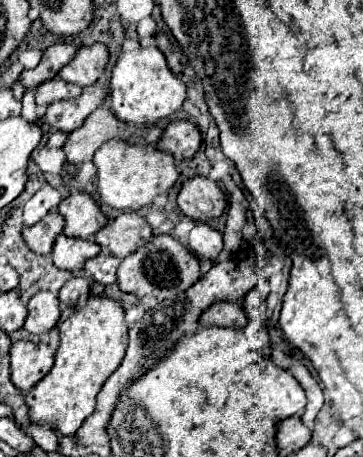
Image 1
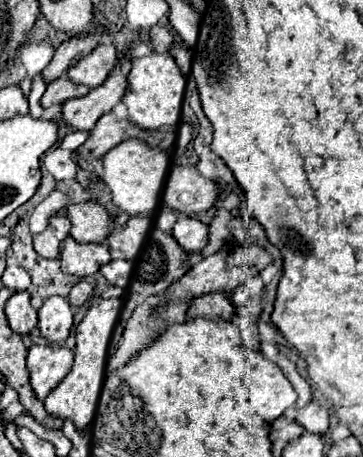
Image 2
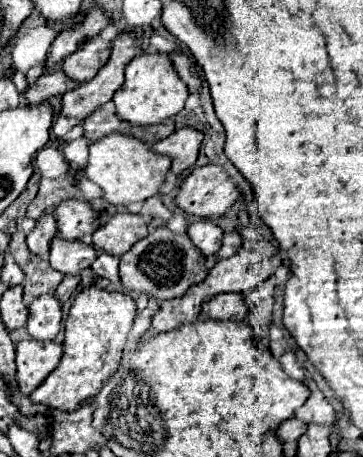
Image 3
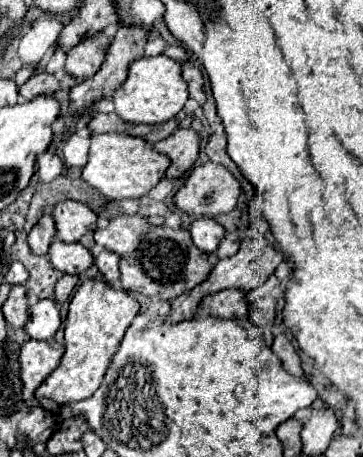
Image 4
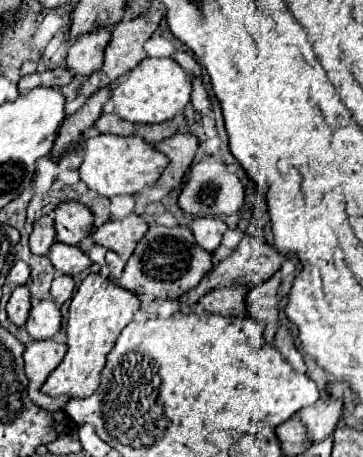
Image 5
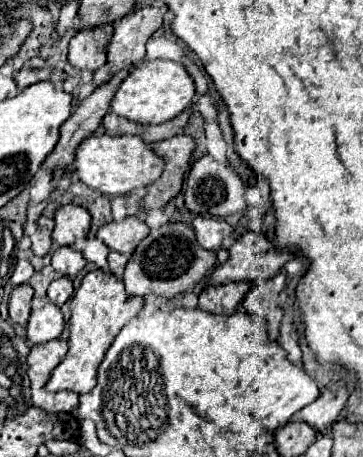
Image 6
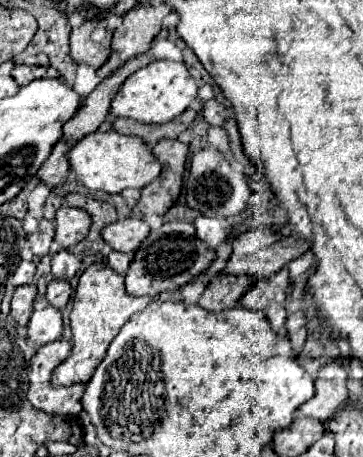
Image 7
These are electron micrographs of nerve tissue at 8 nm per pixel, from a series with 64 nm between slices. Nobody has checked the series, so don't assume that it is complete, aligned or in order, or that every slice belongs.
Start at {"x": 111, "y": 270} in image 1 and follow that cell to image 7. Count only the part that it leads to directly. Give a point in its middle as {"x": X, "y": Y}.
{"x": 120, "y": 262}

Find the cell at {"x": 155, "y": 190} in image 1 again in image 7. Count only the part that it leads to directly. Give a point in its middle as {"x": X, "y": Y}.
{"x": 105, "y": 161}

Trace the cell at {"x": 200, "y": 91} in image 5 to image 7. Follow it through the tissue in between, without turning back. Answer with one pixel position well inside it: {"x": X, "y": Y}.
{"x": 214, "y": 111}

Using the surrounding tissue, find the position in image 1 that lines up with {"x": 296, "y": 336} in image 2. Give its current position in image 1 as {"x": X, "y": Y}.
{"x": 303, "y": 338}

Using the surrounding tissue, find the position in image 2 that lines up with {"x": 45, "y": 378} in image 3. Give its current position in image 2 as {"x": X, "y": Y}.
{"x": 60, "y": 383}

